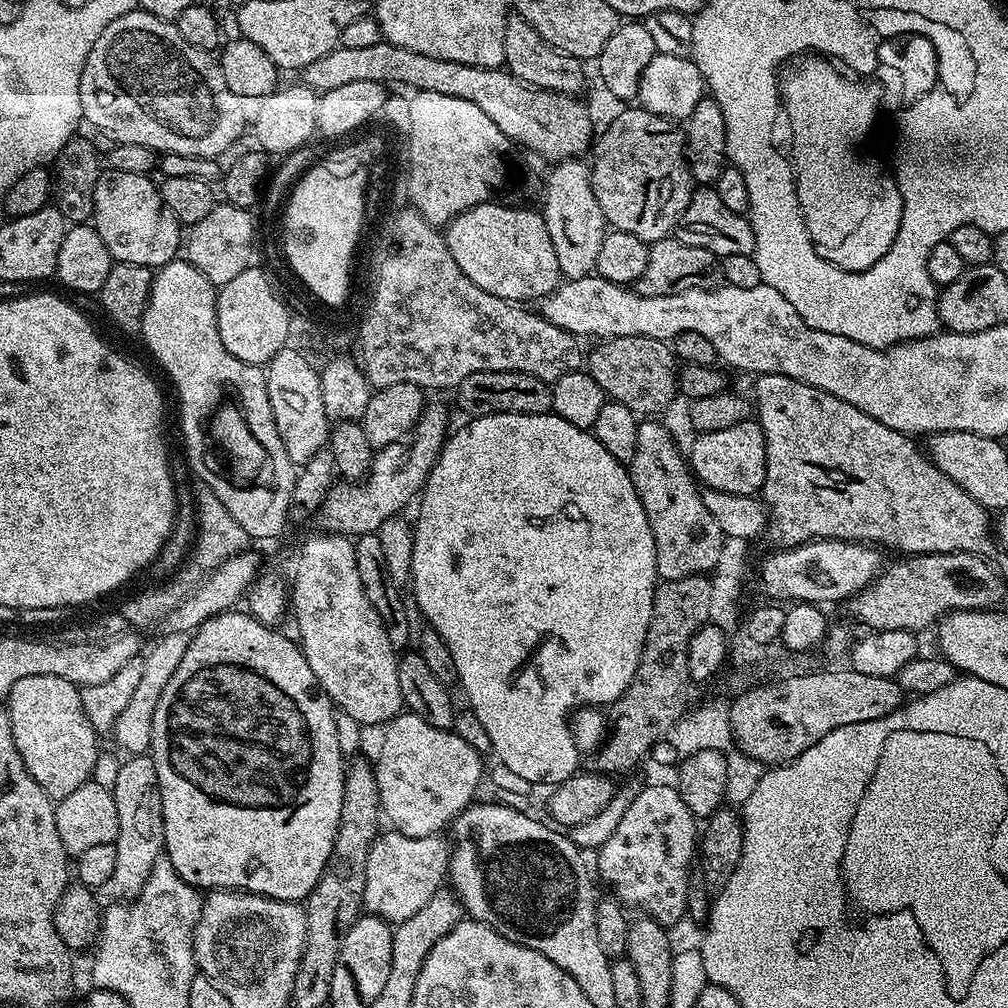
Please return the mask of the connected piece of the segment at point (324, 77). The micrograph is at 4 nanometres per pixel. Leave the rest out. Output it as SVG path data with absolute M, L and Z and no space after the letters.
M381 42L361 47L341 44L302 69L302 83L318 94L338 90L338 86L347 86L349 82L378 82L385 86L405 84L416 92L466 98L466 102L474 102L478 110L485 112L490 122L494 122L513 145L521 144L521 149L542 154L550 162L583 157L594 140L592 116L580 98L534 88L503 67L479 68L459 64Z

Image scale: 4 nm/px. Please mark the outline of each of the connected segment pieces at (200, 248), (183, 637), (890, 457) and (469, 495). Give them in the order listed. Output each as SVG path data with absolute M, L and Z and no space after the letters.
M227 202L216 207L202 218L202 222L191 225L186 232L186 259L193 264L214 285L230 282L230 278L242 274L253 263L252 251L256 248L256 220L246 208L239 208Z
M170 632L161 635L161 640L143 657L142 679L134 690L130 703L122 714L118 714L118 722L112 727L111 735L116 736L116 744L124 754L144 754L152 746L152 727L154 726L154 710L158 710L158 698L162 698L162 690L166 690L166 682L178 670L178 662L182 662L182 654L186 654L186 646L190 639L187 632Z
M765 372L757 375L756 380L756 400L754 408L758 413L758 423L764 441L766 442L766 478L762 489L762 503L768 514L766 525L766 536L776 543L777 549L797 548L800 544L806 544L810 540L852 540L855 544L870 544L881 546L885 544L888 548L901 548L904 554L927 554L930 552L975 552L977 554L987 553L987 548L994 544L994 528L988 524L989 509L983 508L958 482L946 478L938 466L934 466L931 460L923 451L916 449L916 444L911 435L894 430L858 410L858 406L850 406L842 398L830 394L826 390L818 390L806 382L798 382L789 376L782 374L770 374Z
M490 414L469 419L467 423L465 428L445 439L428 482L418 497L420 513L414 516L412 529L414 558L410 589L427 623L444 639L446 646L450 646L459 687L464 687L467 707L478 714L486 734L490 734L494 756L528 784L555 786L576 775L581 767L582 751L570 727L572 714L585 706L611 706L632 684L640 665L658 583L654 534L627 467L614 458L591 431L574 426L555 414Z

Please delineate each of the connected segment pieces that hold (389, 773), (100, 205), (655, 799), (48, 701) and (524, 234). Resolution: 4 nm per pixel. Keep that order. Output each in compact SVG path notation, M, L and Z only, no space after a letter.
M407 710L388 721L383 732L380 757L374 760L383 819L410 838L443 833L477 799L476 791L484 776L482 754L462 742L456 732L430 726L430 722Z
M113 171L100 175L94 190L91 223L102 234L102 242L106 242L113 261L145 264L156 270L171 262L179 248L181 251L182 228L162 202L157 181L152 179L151 175Z
M671 783L652 784L641 787L640 792L630 802L630 810L622 814L622 822L618 822L618 830L606 838L606 842L595 853L596 868L602 879L608 883L613 897L629 909L641 908L643 915L651 916L660 925L670 926L680 919L685 919L687 906L687 886L694 861L698 856L698 820L686 810L686 802L682 802L680 791Z
M50 674L18 678L8 692L6 707L14 734L14 746L18 746L18 754L22 754L26 770L53 801L58 802L66 798L66 794L74 794L78 786L93 779L98 733L92 729L92 723L82 710L77 685Z
M496 203L479 204L452 219L446 228L450 254L454 254L454 262L458 262L462 274L466 274L474 286L486 290L486 294L513 302L539 302L562 283L558 254L554 254L554 242L550 242L550 230L546 230L546 222L537 209L535 212L532 208L511 208L508 204Z

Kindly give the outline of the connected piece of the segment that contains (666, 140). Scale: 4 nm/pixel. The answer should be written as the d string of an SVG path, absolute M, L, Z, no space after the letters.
M639 106L625 108L628 109L618 113L601 136L599 133L591 149L590 175L594 198L598 198L598 206L605 221L615 231L634 234L634 238L642 238L646 242L662 240L675 229L676 220L682 214L682 210L686 210L694 191L688 160L684 157L684 138L673 121L658 114L650 114Z

